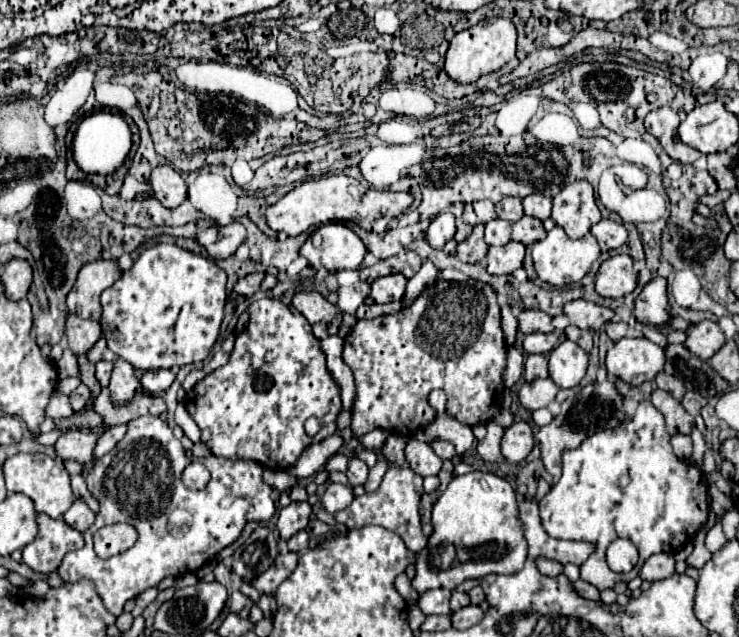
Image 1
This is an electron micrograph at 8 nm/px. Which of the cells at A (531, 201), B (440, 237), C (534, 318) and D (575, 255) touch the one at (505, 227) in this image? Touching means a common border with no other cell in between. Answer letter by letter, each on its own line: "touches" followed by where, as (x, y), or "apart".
A: apart
B: apart
C: apart
D: apart

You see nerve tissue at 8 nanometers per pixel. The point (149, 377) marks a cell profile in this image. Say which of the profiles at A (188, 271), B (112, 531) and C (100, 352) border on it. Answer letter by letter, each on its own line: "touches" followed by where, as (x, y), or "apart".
A: touches (158, 369)
B: apart
C: apart

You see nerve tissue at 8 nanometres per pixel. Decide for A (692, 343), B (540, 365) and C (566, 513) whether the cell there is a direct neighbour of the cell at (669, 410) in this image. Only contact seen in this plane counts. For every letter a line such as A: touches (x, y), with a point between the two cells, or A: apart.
A: apart
B: apart
C: touches (663, 417)

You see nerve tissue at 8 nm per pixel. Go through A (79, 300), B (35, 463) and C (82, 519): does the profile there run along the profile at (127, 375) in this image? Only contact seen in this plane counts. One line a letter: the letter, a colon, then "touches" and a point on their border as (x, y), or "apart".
A: apart
B: apart
C: apart

